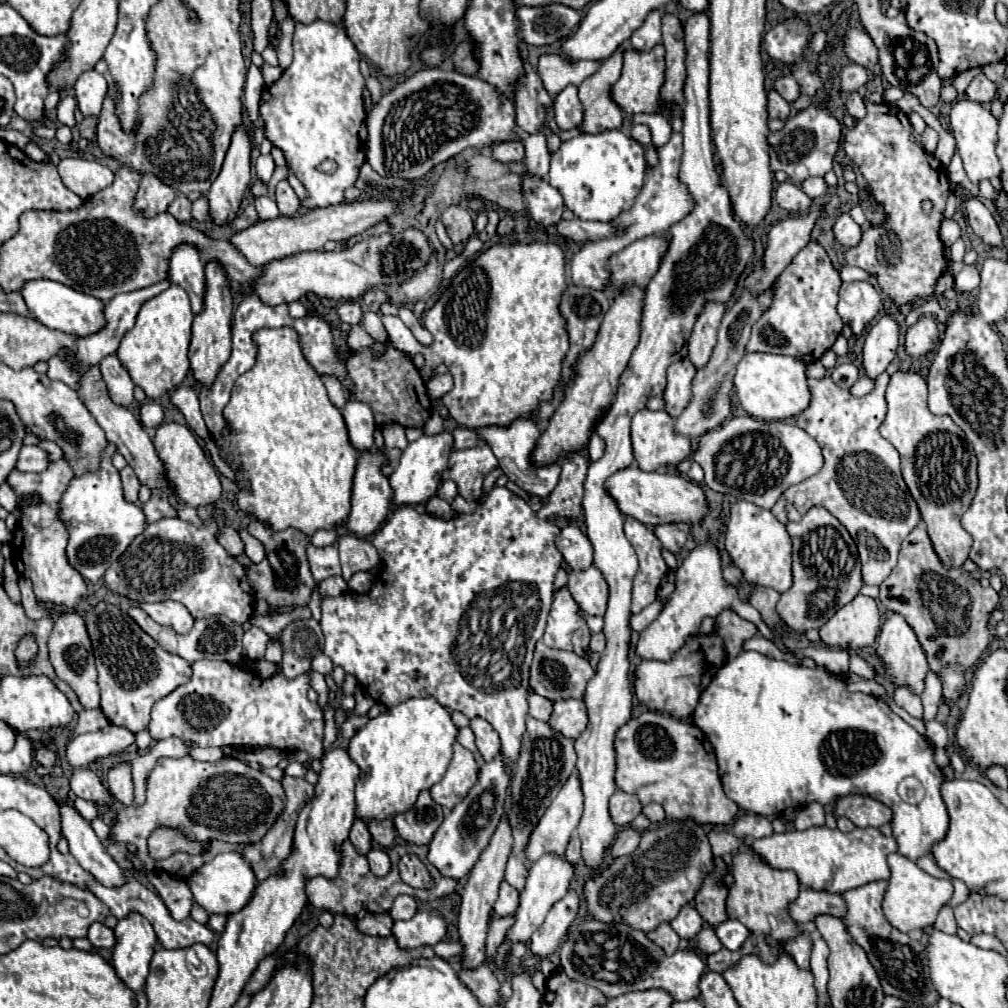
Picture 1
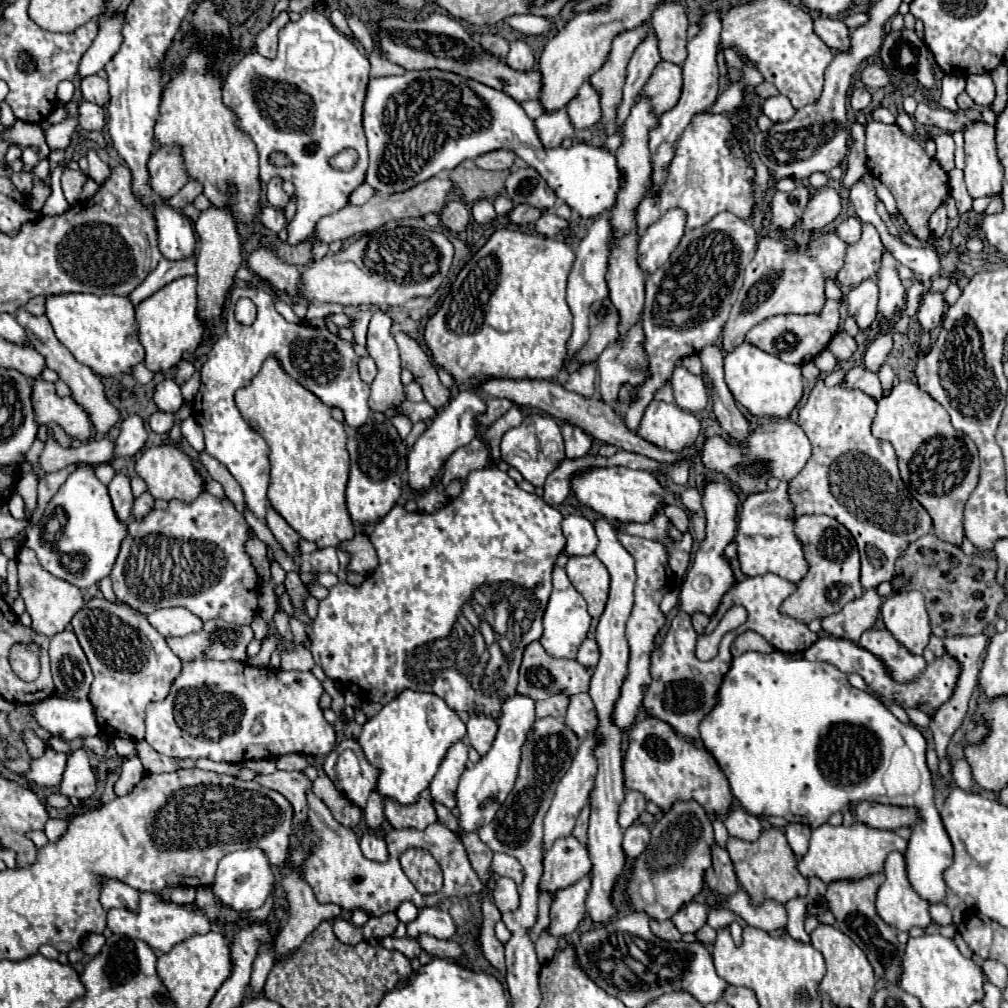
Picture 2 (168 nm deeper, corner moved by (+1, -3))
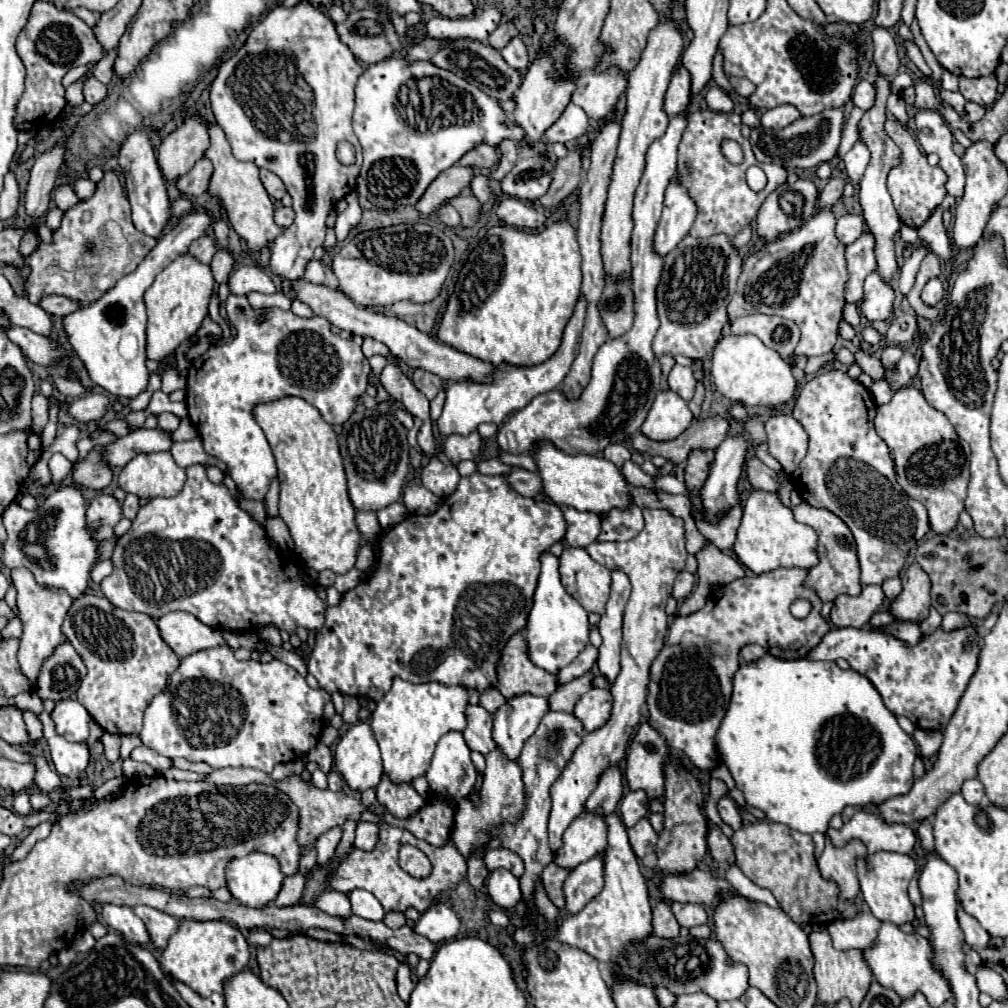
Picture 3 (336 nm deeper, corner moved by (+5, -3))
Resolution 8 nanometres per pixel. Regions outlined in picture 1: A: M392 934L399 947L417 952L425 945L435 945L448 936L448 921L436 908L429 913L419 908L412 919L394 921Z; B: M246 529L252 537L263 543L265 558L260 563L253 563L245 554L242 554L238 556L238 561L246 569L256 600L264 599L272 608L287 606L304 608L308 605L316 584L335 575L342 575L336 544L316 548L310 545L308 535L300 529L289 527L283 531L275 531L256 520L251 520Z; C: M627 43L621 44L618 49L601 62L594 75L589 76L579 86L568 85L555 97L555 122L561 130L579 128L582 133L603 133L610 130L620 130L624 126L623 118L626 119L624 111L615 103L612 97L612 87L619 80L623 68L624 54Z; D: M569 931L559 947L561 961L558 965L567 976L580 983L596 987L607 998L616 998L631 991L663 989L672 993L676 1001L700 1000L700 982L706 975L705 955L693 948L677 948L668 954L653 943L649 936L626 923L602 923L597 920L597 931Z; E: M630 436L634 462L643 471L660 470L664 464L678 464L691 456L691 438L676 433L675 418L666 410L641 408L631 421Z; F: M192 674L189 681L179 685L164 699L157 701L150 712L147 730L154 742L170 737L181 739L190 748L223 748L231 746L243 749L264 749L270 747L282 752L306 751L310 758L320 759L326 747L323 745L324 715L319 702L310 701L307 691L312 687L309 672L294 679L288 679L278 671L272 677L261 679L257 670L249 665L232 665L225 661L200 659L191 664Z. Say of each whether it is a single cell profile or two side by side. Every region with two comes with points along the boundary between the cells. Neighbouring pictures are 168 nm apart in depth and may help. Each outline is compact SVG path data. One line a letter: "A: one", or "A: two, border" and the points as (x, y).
A: one
B: two, border (309, 543), (305, 551), (310, 573), (316, 583)
C: two, border (578, 86), (577, 96), (583, 108), (582, 120), (578, 127)
D: one
E: one
F: one

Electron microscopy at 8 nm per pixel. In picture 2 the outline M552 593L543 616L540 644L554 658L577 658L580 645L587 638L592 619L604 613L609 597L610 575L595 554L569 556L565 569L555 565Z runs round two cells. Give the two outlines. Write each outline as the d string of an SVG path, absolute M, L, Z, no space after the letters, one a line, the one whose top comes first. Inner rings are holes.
M595 554L569 556L565 571L572 586L586 601L590 617L599 619L609 597L610 575L606 566Z
M555 565L552 583L552 593L549 595L549 602L543 616L543 634L539 642L544 650L554 658L575 659L580 645L587 638L592 618L588 614L586 601L572 586L565 569Z

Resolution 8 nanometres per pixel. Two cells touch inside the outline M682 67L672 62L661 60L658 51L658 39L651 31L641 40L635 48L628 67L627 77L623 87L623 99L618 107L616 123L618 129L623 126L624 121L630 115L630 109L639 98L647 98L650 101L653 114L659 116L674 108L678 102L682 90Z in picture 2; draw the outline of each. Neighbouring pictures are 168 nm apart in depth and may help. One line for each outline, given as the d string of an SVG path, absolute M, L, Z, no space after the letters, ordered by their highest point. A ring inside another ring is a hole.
M651 31L641 40L630 58L623 87L623 99L616 115L618 129L623 126L624 121L630 115L630 109L637 102L637 95L640 94L640 90L660 62L658 39Z
M661 60L640 90L639 98L650 101L653 114L659 116L674 108L682 90L682 67Z

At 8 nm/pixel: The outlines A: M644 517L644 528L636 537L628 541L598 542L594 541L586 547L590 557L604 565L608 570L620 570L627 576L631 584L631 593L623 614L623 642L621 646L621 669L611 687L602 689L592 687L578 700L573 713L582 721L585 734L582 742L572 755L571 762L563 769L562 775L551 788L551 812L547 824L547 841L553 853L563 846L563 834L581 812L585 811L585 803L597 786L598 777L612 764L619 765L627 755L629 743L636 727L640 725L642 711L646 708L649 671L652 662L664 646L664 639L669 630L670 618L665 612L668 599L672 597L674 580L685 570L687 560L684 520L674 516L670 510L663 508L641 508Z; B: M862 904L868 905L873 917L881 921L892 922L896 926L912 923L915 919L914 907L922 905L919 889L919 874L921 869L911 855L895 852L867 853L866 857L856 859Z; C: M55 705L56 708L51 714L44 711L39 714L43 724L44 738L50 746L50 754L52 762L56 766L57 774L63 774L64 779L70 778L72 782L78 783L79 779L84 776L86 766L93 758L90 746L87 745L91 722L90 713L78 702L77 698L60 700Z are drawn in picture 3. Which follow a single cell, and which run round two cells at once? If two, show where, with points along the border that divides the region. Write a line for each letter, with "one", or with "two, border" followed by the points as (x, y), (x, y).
A: two, border (608, 688), (612, 696), (612, 707), (609, 717), (597, 729), (585, 733)
B: two, border (917, 868), (908, 884), (908, 896), (914, 906)
C: two, border (51, 714), (55, 729), (59, 733), (70, 741), (86, 743)

